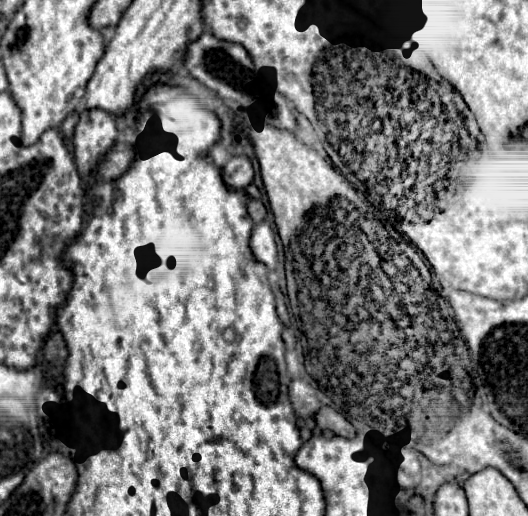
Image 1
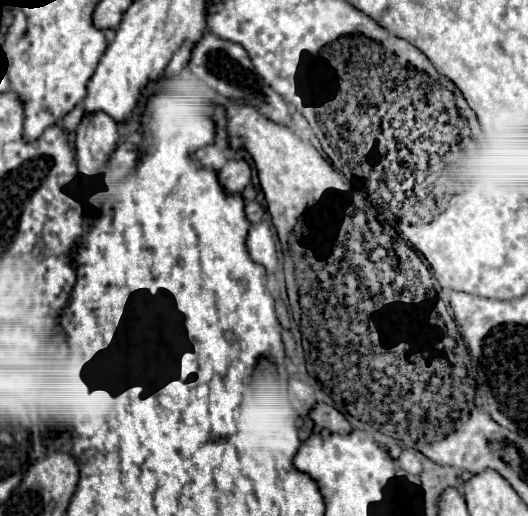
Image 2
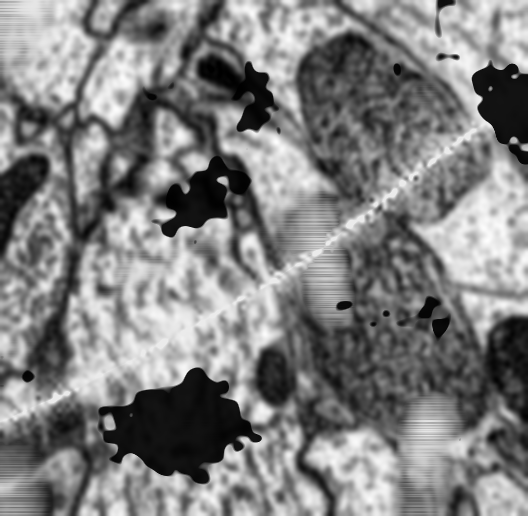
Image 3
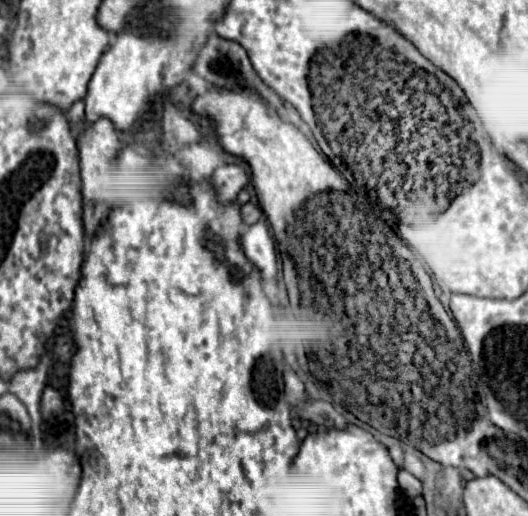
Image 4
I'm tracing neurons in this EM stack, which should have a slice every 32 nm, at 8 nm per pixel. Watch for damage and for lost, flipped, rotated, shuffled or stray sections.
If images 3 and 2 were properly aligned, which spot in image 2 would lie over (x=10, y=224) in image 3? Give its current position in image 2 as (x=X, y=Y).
(x=18, y=219)

